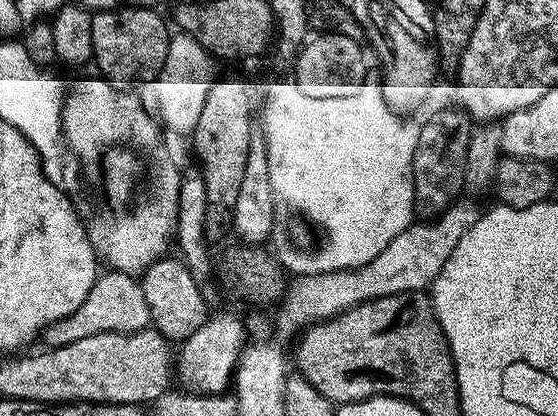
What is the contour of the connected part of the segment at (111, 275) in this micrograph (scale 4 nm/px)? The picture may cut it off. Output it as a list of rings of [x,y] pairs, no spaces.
[[[107,269],[99,273],[92,284],[92,292],[88,292],[88,300],[72,312],[72,316],[64,316],[64,320],[56,320],[42,331],[41,341],[46,341],[47,347],[58,347],[73,344],[86,336],[97,333],[136,333],[151,325],[150,308],[144,296],[141,281],[133,274],[124,274],[120,270]]]

